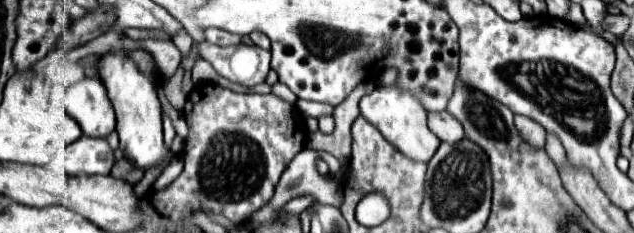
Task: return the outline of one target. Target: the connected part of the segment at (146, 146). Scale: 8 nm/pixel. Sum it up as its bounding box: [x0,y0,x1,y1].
[99,55,171,171]

